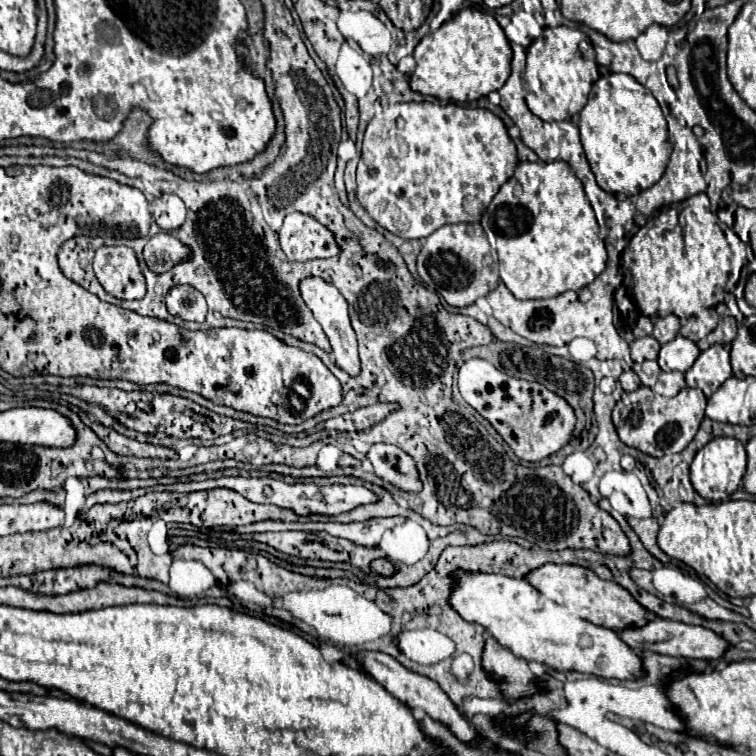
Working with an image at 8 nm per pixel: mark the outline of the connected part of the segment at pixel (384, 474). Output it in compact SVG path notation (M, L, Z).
M374 444L366 454L374 466L376 476L398 486L406 492L418 492L422 488L414 460L394 444Z

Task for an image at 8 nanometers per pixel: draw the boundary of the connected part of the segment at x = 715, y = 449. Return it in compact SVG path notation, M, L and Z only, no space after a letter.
M714 438L710 440L698 454L694 456L694 462L690 464L690 480L696 492L712 502L728 500L730 494L740 486L742 476L746 470L746 450L744 444L736 438Z

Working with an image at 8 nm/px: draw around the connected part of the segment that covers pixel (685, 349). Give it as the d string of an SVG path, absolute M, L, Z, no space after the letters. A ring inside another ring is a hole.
M678 334L672 342L668 342L668 344L664 344L660 348L658 364L660 364L660 368L664 372L666 370L686 372L694 364L694 360L698 358L698 354L700 354L698 346L692 340L688 340L688 338Z

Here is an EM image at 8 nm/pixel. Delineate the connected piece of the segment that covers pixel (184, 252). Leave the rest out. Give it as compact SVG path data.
M160 232L144 246L144 260L152 272L166 272L188 256L188 248L172 234Z

